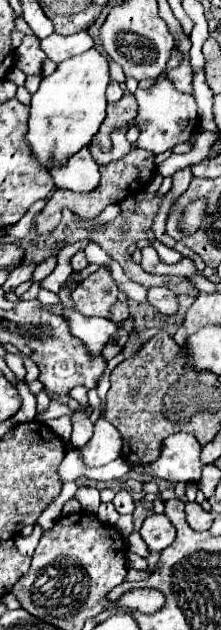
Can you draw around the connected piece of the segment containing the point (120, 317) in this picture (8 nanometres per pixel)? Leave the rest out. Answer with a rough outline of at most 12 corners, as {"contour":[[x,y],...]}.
{"contour":[[118,301],[110,311],[110,319],[116,327],[122,327],[128,317],[128,305]]}

